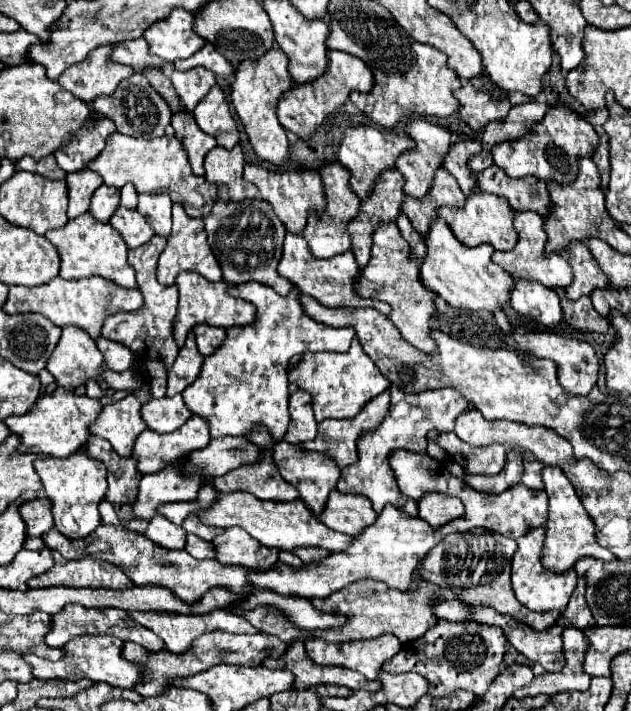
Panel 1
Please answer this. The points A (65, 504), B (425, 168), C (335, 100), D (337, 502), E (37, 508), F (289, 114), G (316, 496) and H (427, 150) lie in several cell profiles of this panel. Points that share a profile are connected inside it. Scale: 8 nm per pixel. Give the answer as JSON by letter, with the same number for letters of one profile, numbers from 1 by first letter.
{"A":1,"B":2,"C":3,"D":4,"E":5,"F":3,"G":6,"H":2}

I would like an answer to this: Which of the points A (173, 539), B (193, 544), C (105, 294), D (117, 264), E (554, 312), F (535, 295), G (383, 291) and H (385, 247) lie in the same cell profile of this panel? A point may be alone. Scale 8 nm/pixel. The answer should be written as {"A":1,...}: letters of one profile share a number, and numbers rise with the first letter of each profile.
{"A":1,"B":2,"C":3,"D":4,"E":5,"F":5,"G":6,"H":6}

